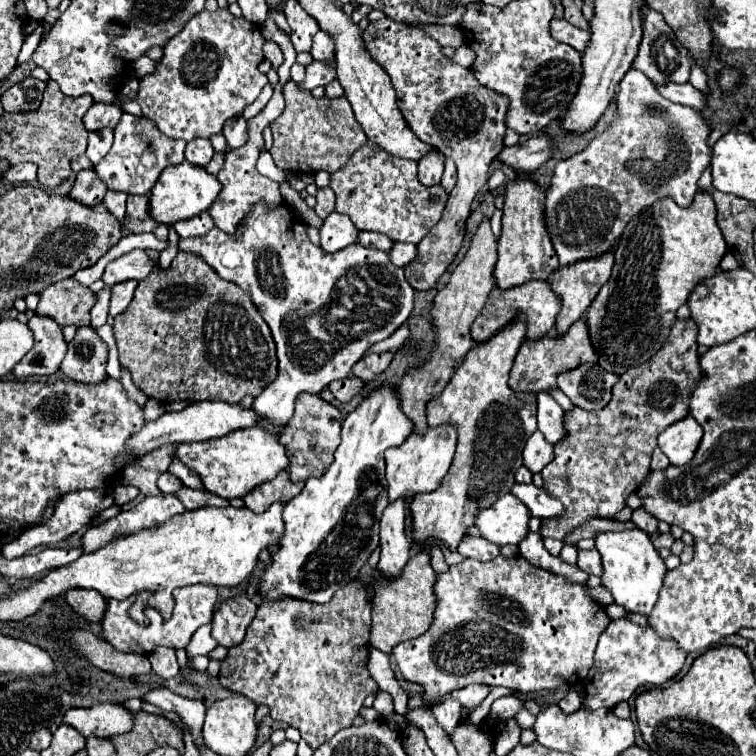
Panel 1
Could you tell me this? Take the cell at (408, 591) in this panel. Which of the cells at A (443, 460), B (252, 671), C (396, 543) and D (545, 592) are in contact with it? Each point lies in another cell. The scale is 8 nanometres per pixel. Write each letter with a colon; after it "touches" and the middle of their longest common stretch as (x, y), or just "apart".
A: apart
B: touches (371, 617)
C: touches (396, 575)
D: touches (431, 617)

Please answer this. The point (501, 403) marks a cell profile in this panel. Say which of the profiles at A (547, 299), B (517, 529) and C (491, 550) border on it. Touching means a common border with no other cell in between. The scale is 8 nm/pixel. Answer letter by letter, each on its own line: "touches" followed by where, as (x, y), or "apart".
A: touches (507, 324)
B: touches (488, 506)
C: touches (459, 542)

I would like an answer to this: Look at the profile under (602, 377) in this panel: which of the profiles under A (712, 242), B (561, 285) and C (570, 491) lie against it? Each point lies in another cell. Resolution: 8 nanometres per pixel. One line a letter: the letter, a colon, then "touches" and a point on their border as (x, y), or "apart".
A: touches (606, 369)
B: apart
C: touches (604, 405)

